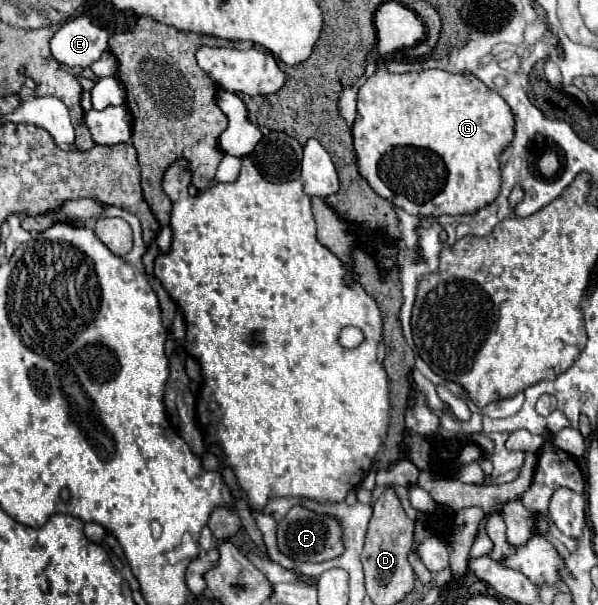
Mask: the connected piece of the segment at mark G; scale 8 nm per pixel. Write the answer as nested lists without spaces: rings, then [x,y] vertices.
[[[379,62],[377,72],[361,86],[359,98],[357,98],[357,118],[353,122],[353,146],[355,146],[355,158],[359,174],[369,182],[369,186],[385,200],[393,202],[397,208],[403,208],[407,214],[419,216],[419,218],[439,218],[443,214],[473,214],[479,208],[487,206],[495,200],[501,186],[501,152],[513,138],[513,114],[507,106],[507,102],[491,88],[487,88],[481,80],[477,80],[473,74],[451,74],[445,70],[423,70],[423,72],[411,72],[411,74],[391,74],[387,72],[385,64]]]

